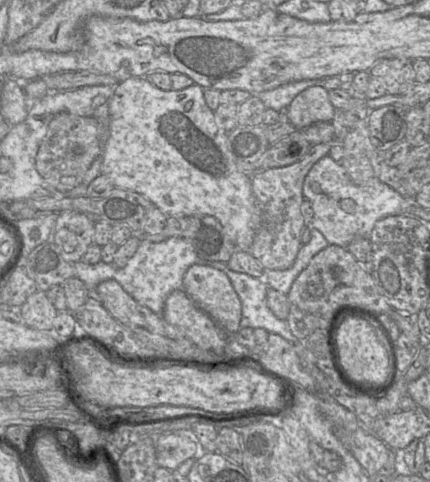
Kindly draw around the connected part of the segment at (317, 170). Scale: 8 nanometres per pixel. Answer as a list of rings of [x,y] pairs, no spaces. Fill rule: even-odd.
[[[330,155],[321,158],[310,169],[303,183],[303,195],[313,207],[312,227],[319,230],[329,244],[342,247],[347,247],[356,237],[370,238],[380,219],[409,213],[414,199],[402,196],[376,177],[364,185],[354,184],[342,164],[334,161]]]

